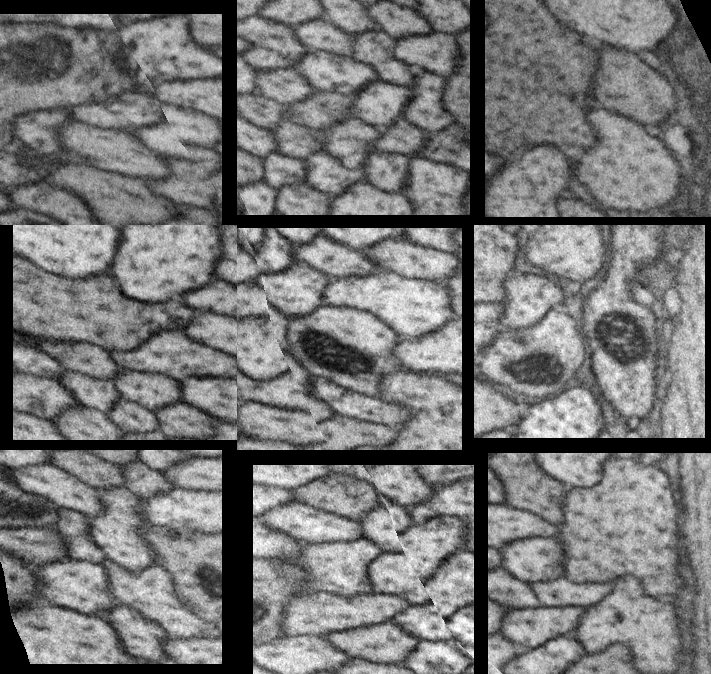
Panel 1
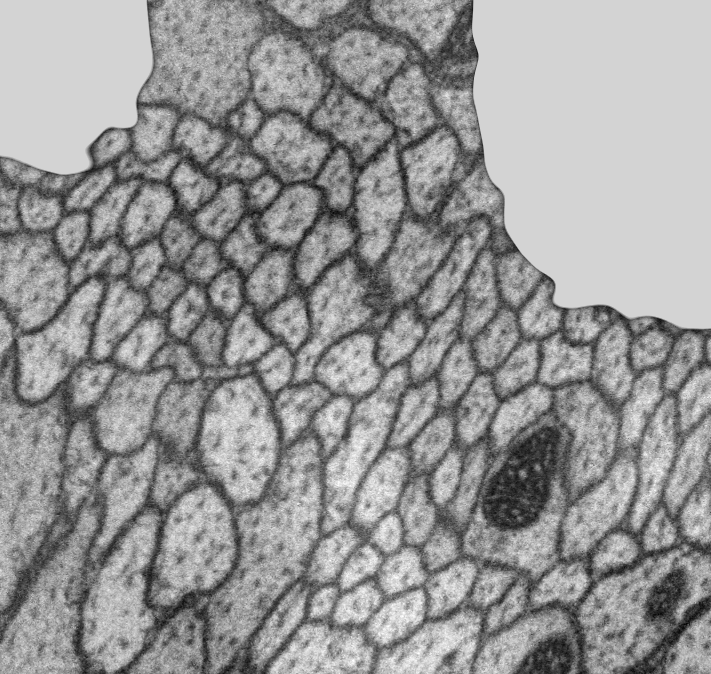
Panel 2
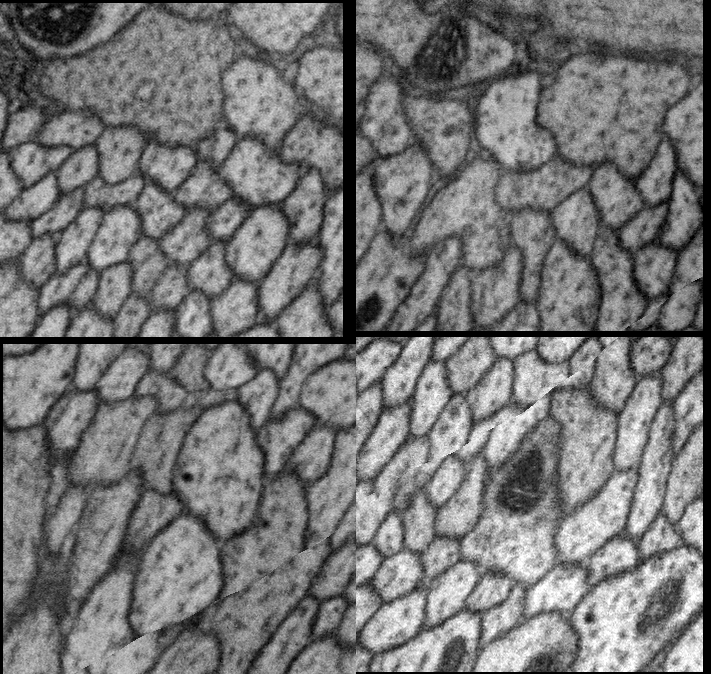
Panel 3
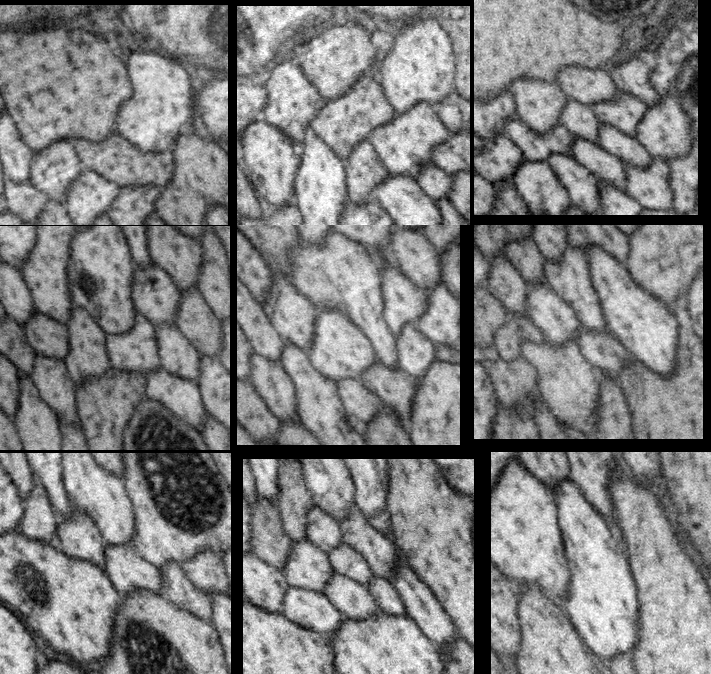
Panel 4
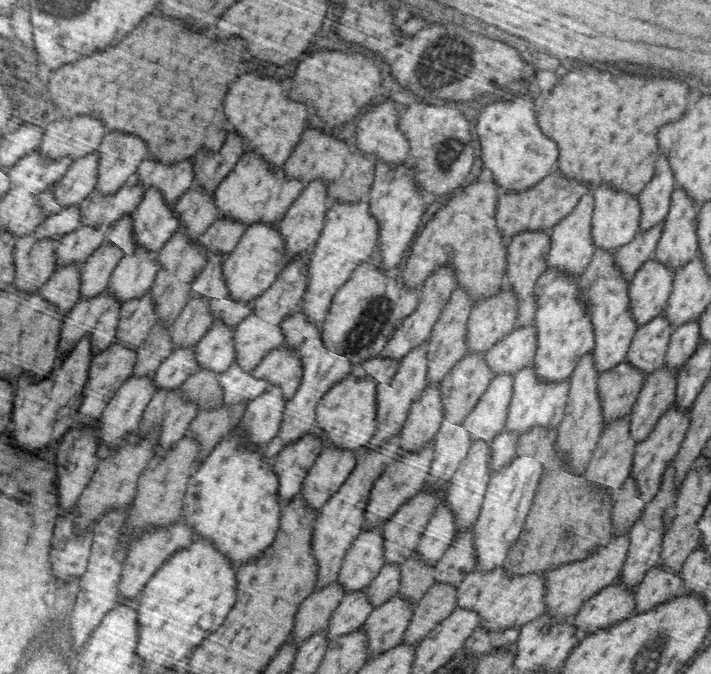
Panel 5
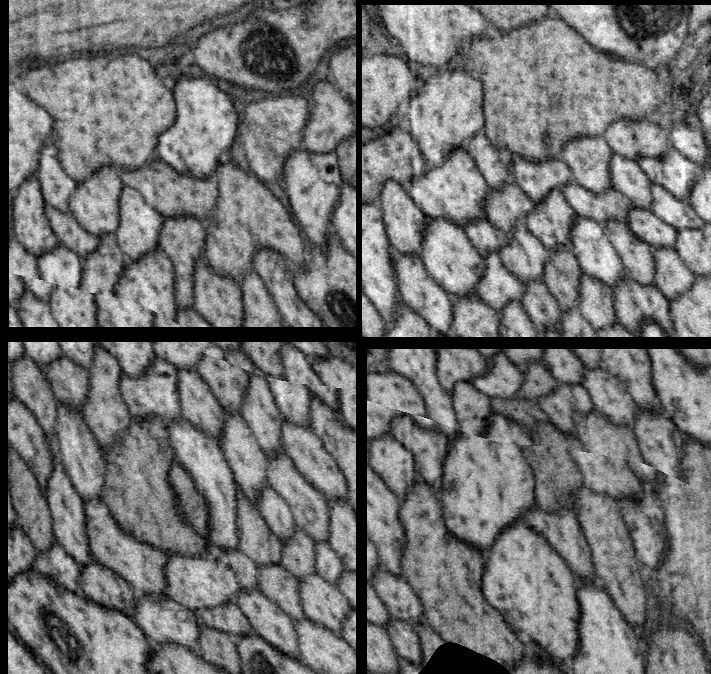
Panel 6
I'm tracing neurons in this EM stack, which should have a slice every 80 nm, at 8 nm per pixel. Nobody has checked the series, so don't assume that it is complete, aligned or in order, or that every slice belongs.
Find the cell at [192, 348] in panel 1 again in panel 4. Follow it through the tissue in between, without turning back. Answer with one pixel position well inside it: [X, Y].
[318, 409]

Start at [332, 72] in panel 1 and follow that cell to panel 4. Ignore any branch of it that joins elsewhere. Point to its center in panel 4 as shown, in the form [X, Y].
[534, 182]

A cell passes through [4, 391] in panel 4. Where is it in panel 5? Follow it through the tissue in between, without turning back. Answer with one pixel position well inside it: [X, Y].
[652, 458]

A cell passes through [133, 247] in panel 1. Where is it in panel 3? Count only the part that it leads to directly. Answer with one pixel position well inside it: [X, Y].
[221, 477]

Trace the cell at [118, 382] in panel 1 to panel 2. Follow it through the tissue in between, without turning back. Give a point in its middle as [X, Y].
[380, 493]

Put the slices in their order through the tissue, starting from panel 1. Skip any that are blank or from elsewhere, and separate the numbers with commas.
1, 5, 6, 3, 2, 4

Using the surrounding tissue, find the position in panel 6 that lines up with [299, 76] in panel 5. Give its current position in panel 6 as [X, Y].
[415, 91]

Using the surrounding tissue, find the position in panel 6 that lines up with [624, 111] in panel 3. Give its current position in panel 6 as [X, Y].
[84, 101]

